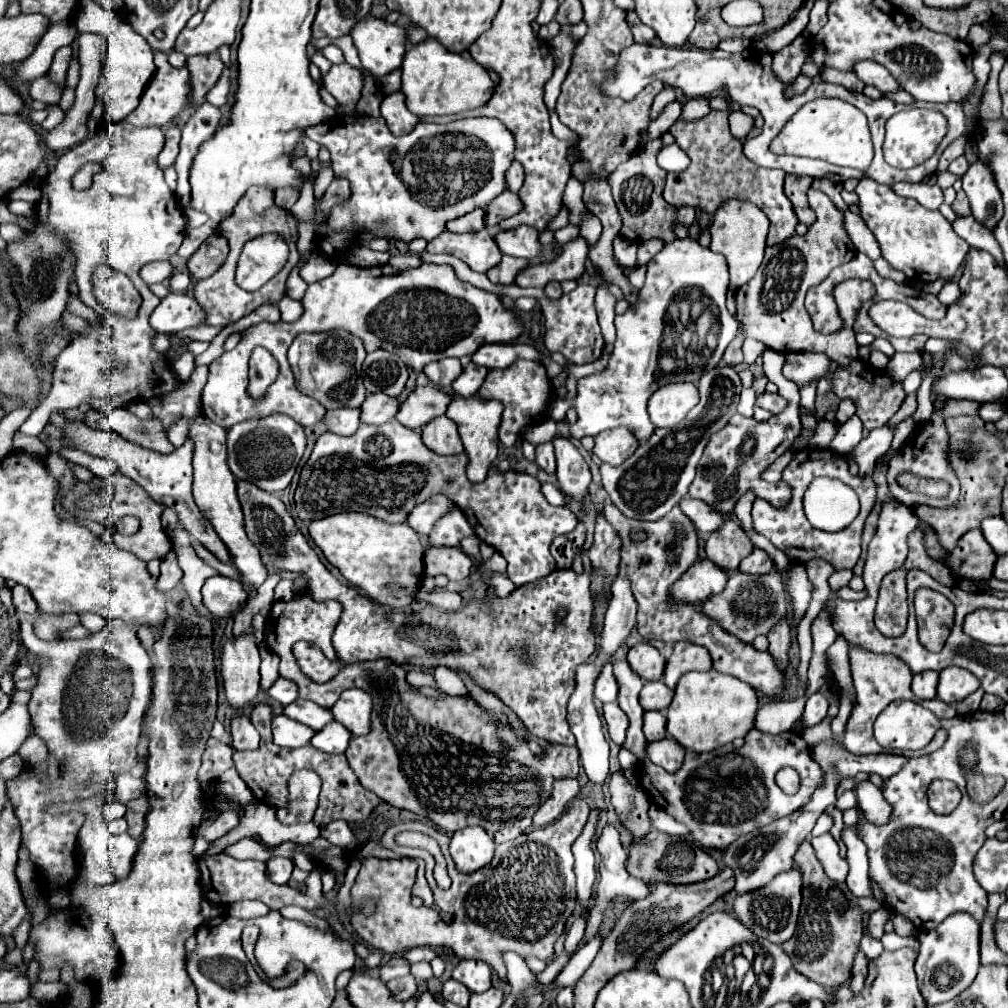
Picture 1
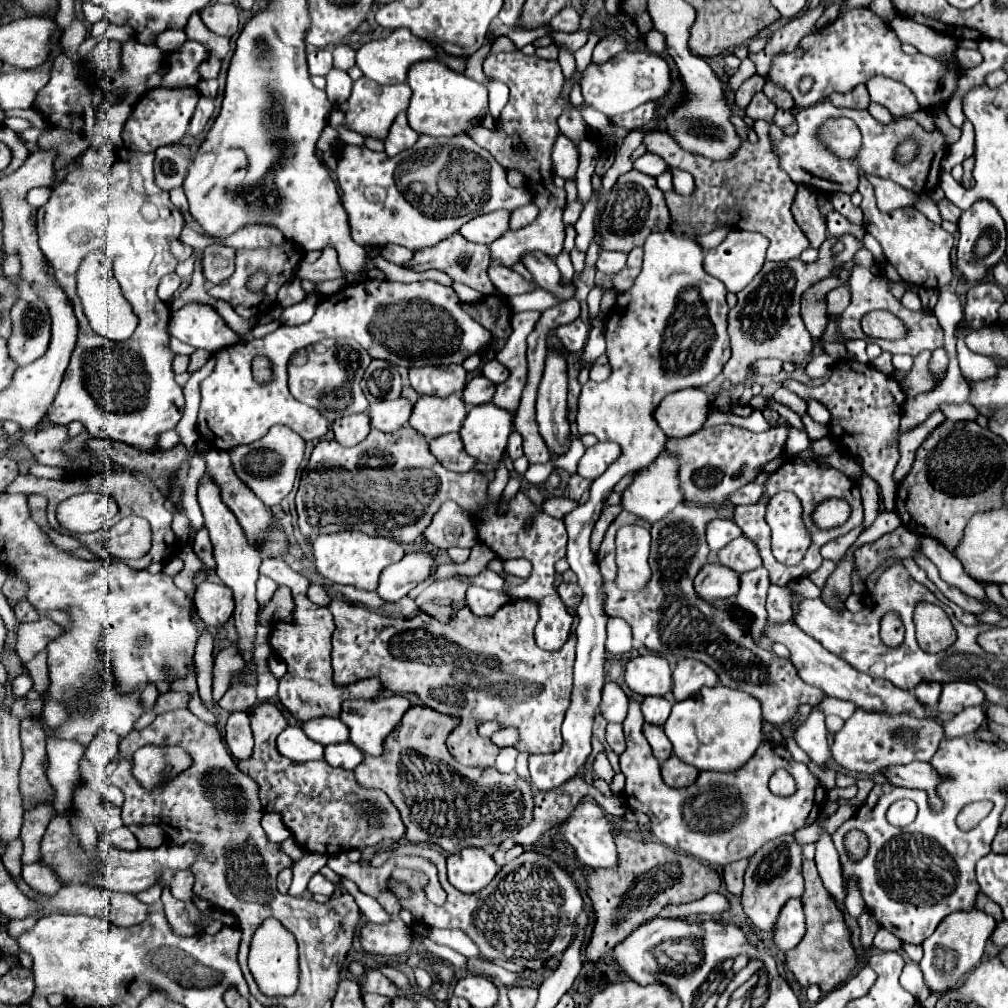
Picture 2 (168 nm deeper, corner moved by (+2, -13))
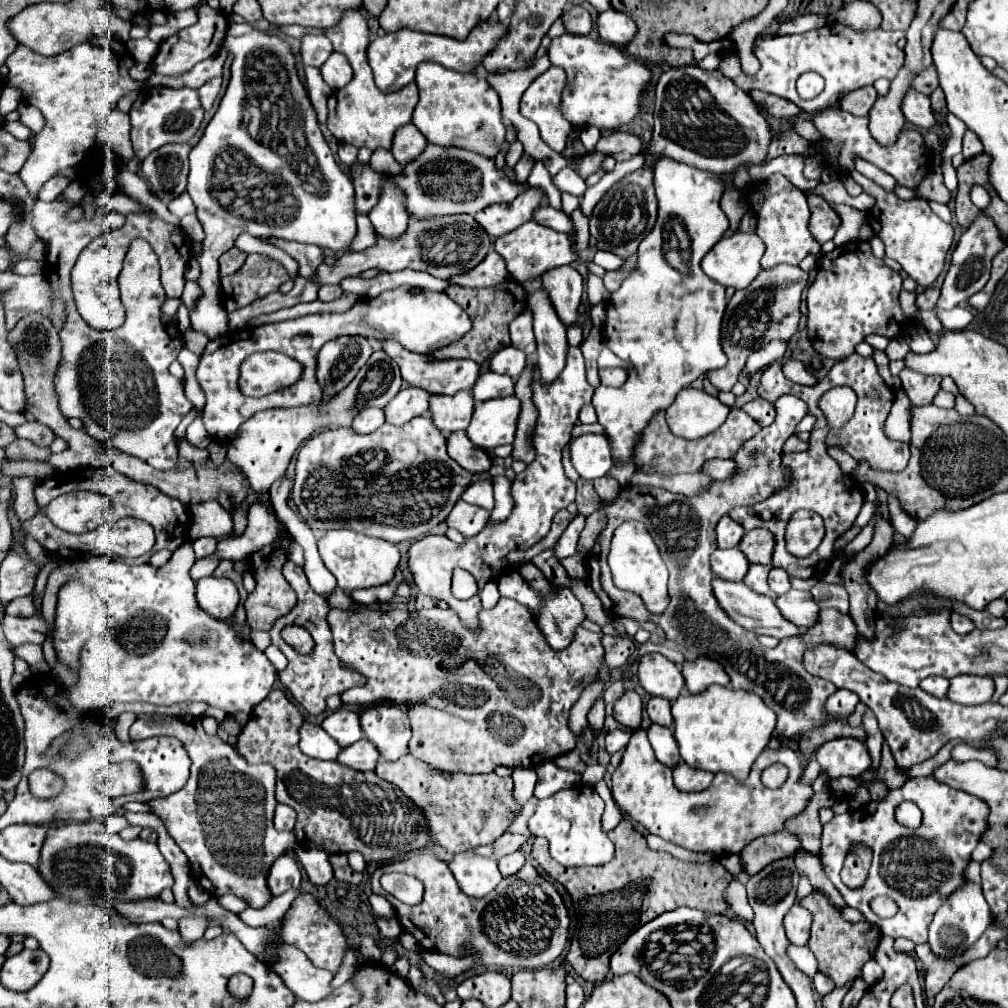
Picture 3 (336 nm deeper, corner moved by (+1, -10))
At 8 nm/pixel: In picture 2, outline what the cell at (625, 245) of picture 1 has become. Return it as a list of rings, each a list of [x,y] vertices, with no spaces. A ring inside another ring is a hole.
[[[599,251],[597,259],[597,269],[605,275],[615,275],[625,267],[627,253],[617,253],[617,251]]]

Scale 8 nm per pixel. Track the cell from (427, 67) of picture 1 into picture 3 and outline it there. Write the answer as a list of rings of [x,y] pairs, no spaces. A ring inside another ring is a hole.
[[[420,64],[416,70],[416,84],[420,88],[420,102],[414,110],[412,122],[428,142],[440,146],[470,148],[484,156],[494,156],[500,148],[504,148],[506,130],[502,124],[500,100],[484,78],[476,74],[454,72],[438,64]]]

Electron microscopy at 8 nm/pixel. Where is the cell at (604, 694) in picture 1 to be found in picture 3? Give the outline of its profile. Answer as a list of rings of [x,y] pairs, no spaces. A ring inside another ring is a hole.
[[[624,692],[614,702],[614,718],[626,728],[638,728],[642,720],[642,700],[636,692]]]

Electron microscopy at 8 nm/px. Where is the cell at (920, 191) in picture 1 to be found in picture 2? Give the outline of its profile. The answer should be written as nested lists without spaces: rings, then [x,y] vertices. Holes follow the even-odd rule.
[[[869,173],[865,175],[865,179],[873,185],[875,197],[877,197],[877,205],[881,207],[881,211],[893,211],[897,207],[915,205],[915,201],[917,201],[917,195],[915,193],[901,189],[893,181],[885,181],[885,179],[875,177],[875,175],[869,175]]]

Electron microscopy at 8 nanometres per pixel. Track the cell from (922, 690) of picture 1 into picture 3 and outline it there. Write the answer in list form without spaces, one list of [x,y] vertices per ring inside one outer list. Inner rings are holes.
[[[930,676],[920,682],[920,688],[924,692],[930,692],[932,696],[946,696],[948,692],[948,680],[942,676]]]

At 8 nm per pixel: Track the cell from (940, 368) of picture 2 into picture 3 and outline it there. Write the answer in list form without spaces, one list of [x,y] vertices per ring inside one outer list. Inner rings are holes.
[[[980,212],[978,218],[964,230],[964,234],[960,236],[958,240],[958,246],[956,250],[952,252],[952,264],[948,268],[948,274],[944,278],[944,284],[942,284],[942,294],[940,294],[940,300],[936,302],[936,306],[932,310],[926,310],[926,312],[920,312],[920,320],[922,320],[922,326],[940,336],[944,332],[944,326],[942,322],[938,320],[938,314],[936,310],[938,308],[954,308],[956,304],[968,300],[972,294],[980,292],[984,288],[984,284],[988,282],[990,278],[990,268],[992,268],[992,260],[994,256],[1006,248],[1006,242],[1002,240],[1002,234],[998,232],[998,226],[994,224],[994,220],[990,220],[990,216],[986,216],[986,212]]]

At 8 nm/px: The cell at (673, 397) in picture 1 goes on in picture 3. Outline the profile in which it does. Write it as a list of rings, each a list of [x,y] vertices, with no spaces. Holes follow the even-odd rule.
[[[684,388],[666,410],[666,422],[672,434],[694,440],[714,432],[726,420],[728,412],[728,406],[704,390]]]

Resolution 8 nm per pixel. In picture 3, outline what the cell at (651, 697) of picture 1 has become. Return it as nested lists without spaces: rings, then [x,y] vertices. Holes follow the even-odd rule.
[[[650,698],[646,704],[646,712],[652,722],[662,726],[672,726],[672,714],[670,714],[670,700],[666,698]]]

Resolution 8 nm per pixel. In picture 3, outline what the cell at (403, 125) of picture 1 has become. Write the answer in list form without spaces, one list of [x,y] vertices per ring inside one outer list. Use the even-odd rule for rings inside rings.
[[[404,124],[392,140],[392,154],[396,162],[406,164],[414,160],[426,148],[426,144],[428,140],[422,136],[422,132],[414,124]]]

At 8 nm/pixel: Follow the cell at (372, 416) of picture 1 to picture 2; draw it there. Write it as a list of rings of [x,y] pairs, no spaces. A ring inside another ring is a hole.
[[[399,397],[389,403],[373,403],[369,407],[371,427],[385,431],[385,433],[393,433],[409,421],[411,411],[413,411],[413,405],[405,397]]]

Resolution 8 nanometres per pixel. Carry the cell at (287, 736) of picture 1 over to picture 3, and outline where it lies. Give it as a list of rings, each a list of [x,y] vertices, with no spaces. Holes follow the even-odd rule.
[[[304,722],[298,734],[300,734],[300,748],[306,756],[318,758],[318,760],[336,760],[340,746],[320,726],[312,722]]]

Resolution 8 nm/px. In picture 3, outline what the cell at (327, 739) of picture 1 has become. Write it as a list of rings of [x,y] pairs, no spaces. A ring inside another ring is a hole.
[[[358,740],[356,744],[350,744],[346,748],[342,748],[342,752],[338,754],[338,762],[344,766],[350,766],[354,770],[374,770],[376,762],[380,760],[380,752],[376,750],[376,746],[368,740]]]

